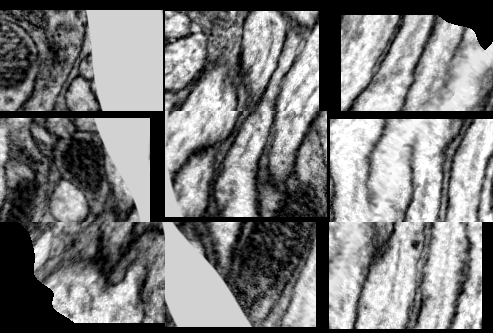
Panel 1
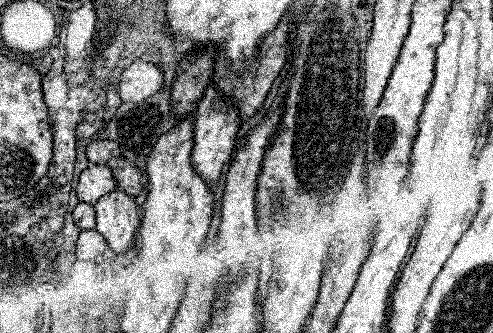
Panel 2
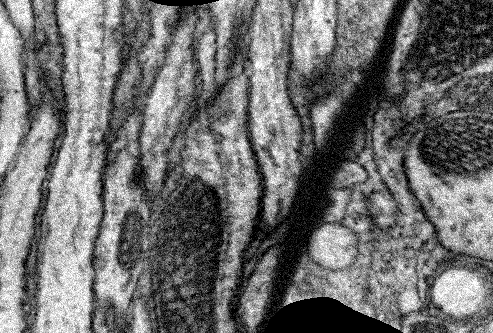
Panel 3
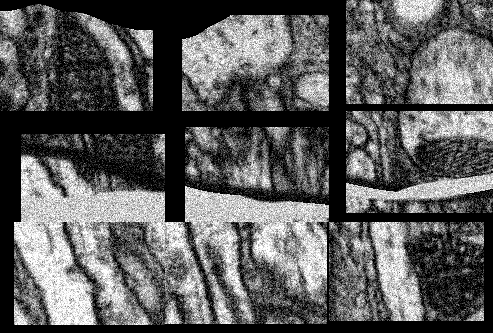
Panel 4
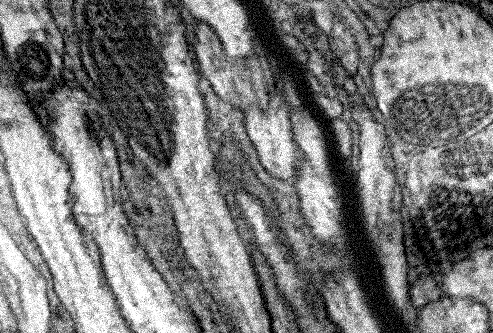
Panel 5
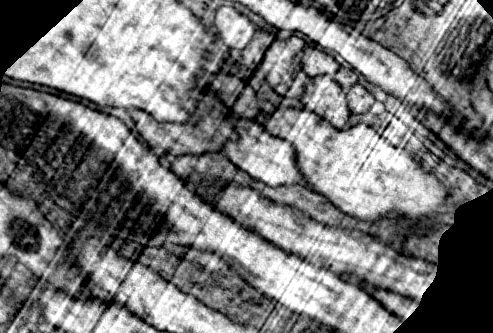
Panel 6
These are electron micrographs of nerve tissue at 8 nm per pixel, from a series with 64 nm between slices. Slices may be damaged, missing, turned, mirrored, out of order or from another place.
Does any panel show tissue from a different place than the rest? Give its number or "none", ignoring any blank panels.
none

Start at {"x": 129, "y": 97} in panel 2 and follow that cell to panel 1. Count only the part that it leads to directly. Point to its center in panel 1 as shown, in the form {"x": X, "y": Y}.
{"x": 69, "y": 206}

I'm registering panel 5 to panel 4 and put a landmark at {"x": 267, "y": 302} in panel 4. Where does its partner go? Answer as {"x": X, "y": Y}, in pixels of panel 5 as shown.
{"x": 314, "y": 245}

